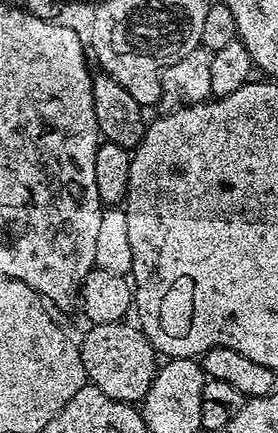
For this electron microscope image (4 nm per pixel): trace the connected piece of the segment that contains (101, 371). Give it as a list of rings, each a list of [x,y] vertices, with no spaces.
[[[126,321],[97,323],[90,327],[83,343],[77,346],[77,356],[87,373],[87,382],[101,388],[105,396],[118,402],[142,403],[155,380],[157,351],[143,335],[138,325],[126,326]]]

